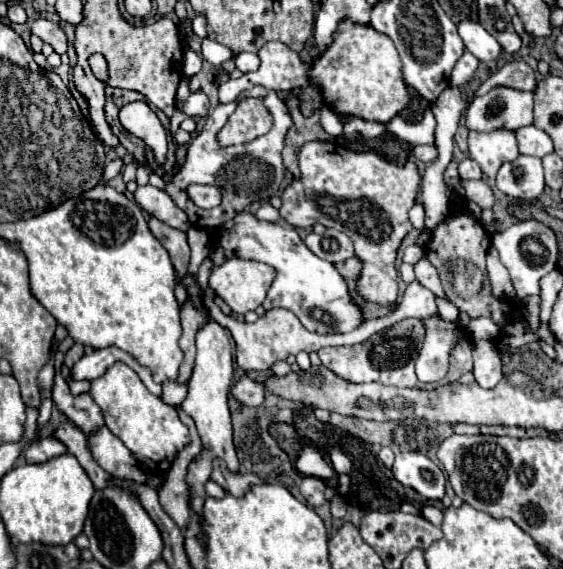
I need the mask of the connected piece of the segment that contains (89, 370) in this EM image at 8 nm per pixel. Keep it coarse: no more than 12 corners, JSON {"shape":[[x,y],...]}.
{"shape":[[117,347],[95,349],[71,369],[71,379],[93,381],[113,363],[129,365],[153,395],[151,371]]}

